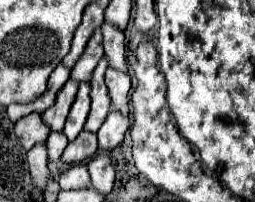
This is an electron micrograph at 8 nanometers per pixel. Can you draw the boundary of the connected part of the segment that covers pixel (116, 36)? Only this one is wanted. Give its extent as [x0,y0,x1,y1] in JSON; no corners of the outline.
[103,22,127,72]

